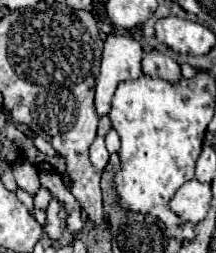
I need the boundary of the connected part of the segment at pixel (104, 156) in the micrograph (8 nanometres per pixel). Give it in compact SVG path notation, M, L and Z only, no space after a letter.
M95 137L95 141L91 143L91 163L93 163L93 167L101 173L105 169L107 161L109 161L109 153L105 149L105 141L103 141L103 137Z

